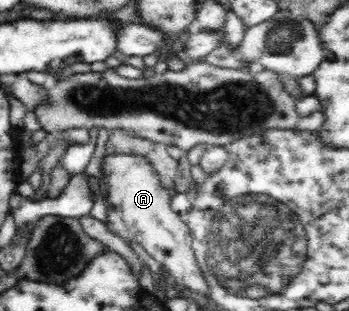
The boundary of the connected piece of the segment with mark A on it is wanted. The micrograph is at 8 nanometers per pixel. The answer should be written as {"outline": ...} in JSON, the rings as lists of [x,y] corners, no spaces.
{"outline":[[[114,154],[103,157],[106,181],[108,230],[126,242],[142,246],[160,265],[164,265],[176,283],[191,292],[208,295],[209,285],[199,268],[192,248],[192,234],[185,218],[172,210],[170,193],[160,184],[160,177],[143,155]]]}

